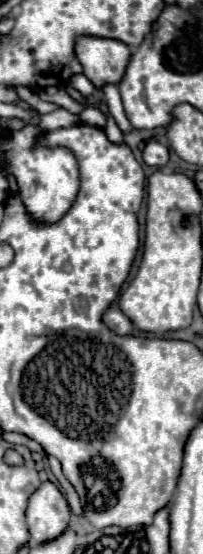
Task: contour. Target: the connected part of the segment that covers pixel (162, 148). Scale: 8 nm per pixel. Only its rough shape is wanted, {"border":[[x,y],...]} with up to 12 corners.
{"border":[[147,142],[143,162],[161,168],[169,162],[169,148]]}

